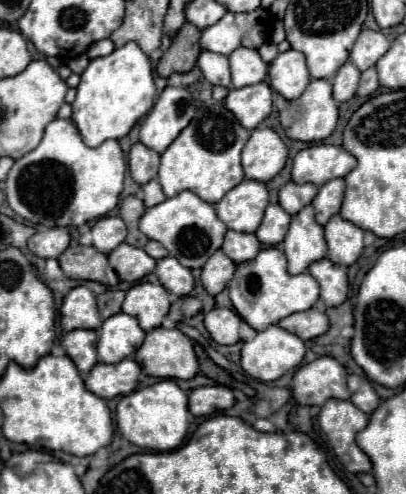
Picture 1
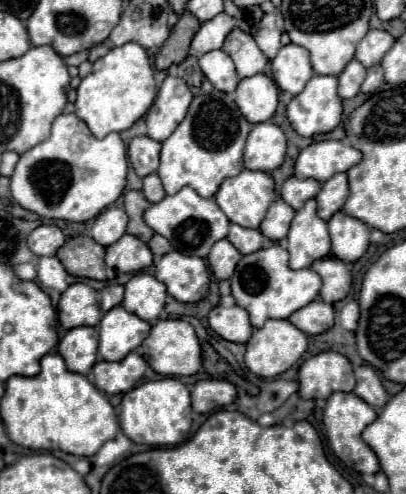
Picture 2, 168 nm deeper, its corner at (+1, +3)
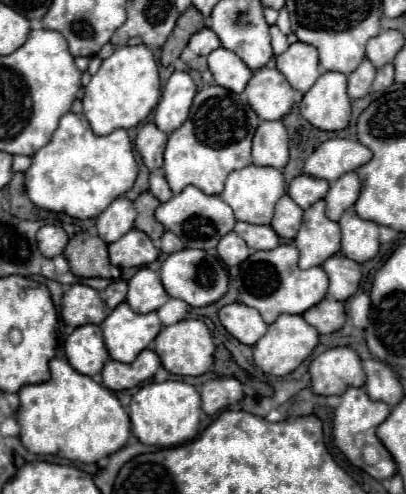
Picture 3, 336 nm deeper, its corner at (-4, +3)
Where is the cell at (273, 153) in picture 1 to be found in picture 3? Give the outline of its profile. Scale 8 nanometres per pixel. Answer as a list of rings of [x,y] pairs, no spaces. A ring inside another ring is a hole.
[[[280,120],[258,126],[252,144],[252,162],[272,168],[284,168],[288,164],[288,132]]]

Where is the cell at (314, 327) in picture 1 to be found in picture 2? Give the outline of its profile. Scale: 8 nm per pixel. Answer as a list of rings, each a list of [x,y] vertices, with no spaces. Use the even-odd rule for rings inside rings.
[[[313,300],[305,308],[297,310],[289,316],[289,322],[295,324],[305,334],[323,334],[333,326],[335,310],[331,304],[325,304],[323,300]]]

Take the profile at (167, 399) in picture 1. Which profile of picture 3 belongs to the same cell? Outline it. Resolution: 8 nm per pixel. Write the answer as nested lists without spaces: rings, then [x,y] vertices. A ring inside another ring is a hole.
[[[182,380],[148,382],[130,400],[128,414],[132,420],[132,434],[148,446],[178,446],[198,434],[200,424],[200,394],[194,386]]]

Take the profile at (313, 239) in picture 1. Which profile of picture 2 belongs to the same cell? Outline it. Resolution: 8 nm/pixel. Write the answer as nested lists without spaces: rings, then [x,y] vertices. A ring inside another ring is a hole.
[[[307,200],[305,206],[295,214],[287,236],[289,266],[293,270],[309,268],[313,260],[325,258],[331,252],[331,238],[327,222],[317,216],[317,202]]]

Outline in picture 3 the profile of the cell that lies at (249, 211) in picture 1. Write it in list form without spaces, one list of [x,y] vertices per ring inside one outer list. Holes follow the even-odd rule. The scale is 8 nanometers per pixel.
[[[246,166],[242,170],[236,170],[228,176],[224,192],[220,198],[234,210],[236,220],[250,222],[250,224],[270,224],[274,214],[274,204],[286,194],[286,184],[282,178],[282,172],[270,166]]]

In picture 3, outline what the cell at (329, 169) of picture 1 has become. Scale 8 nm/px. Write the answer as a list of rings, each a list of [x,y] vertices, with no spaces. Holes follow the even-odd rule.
[[[332,138],[322,142],[304,164],[304,174],[322,178],[328,182],[338,180],[338,176],[352,172],[366,164],[372,152],[352,138]]]

